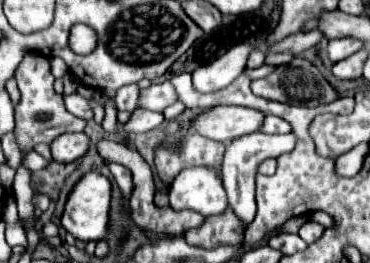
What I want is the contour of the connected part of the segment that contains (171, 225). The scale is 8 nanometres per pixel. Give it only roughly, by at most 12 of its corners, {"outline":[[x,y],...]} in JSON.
{"outline":[[110,140],[98,142],[104,160],[134,174],[130,198],[138,228],[184,236],[202,224],[194,210],[154,204],[154,174],[138,152]]}

